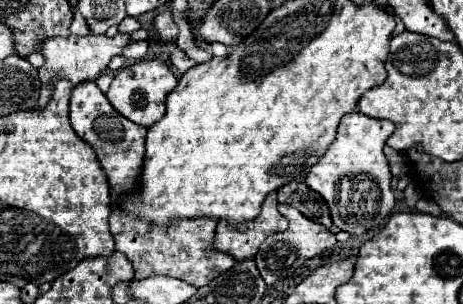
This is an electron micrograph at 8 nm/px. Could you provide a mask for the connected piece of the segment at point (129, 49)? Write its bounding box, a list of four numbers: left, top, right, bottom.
[123,41,149,59]

